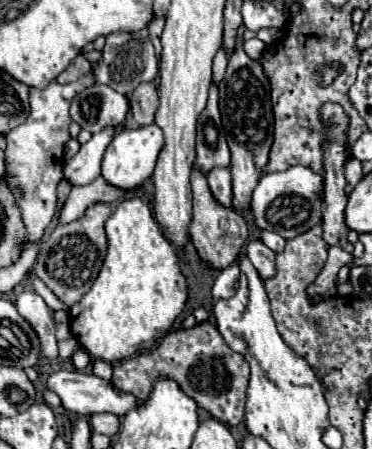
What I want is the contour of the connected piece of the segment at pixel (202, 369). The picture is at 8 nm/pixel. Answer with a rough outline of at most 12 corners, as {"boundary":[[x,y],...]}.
{"boundary":[[213,323],[171,331],[115,363],[111,383],[145,399],[177,379],[221,423],[243,421],[249,363]]}

